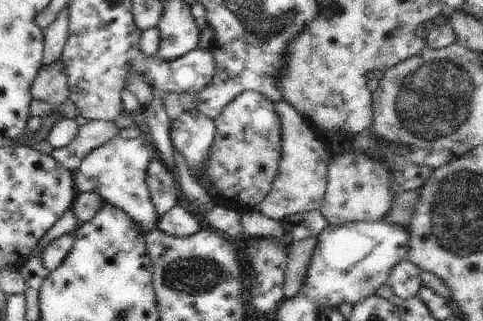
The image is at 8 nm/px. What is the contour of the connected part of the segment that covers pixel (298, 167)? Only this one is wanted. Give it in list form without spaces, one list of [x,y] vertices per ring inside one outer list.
[[[286,101],[274,103],[274,111],[280,117],[282,132],[282,157],[278,167],[278,175],[272,182],[268,195],[259,203],[258,211],[271,219],[286,219],[290,215],[319,210],[327,187],[328,167],[332,154],[325,144],[317,138],[305,119],[294,111],[294,107]]]

